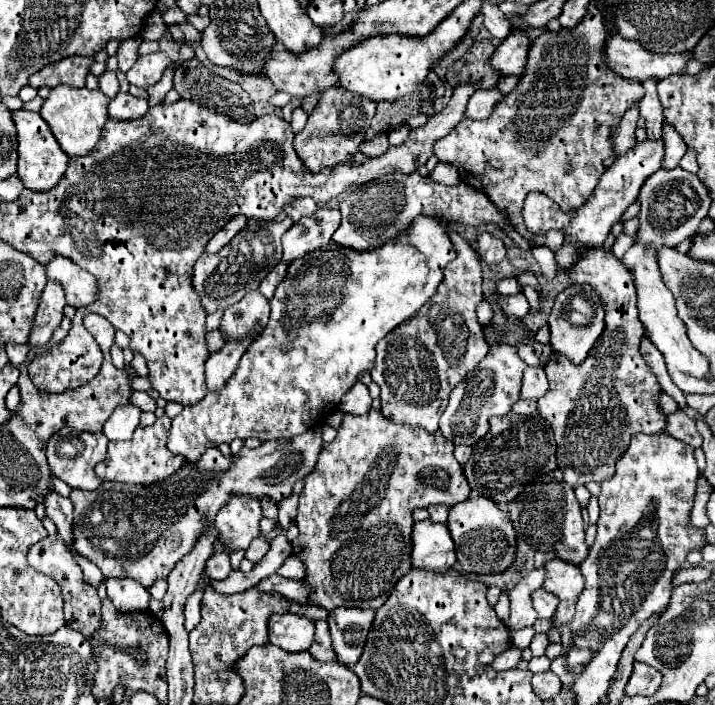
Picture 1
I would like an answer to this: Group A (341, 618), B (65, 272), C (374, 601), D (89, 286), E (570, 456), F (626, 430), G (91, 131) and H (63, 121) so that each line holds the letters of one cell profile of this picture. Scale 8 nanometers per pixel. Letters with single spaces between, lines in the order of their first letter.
A
B D
C
E F
G H

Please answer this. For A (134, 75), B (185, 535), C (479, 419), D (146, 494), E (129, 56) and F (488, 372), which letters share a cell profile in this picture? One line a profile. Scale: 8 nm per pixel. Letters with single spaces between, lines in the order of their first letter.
A
B D
C F
E

